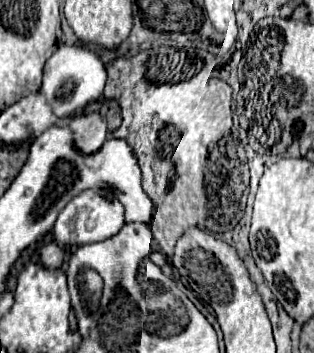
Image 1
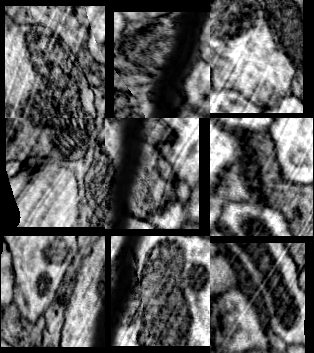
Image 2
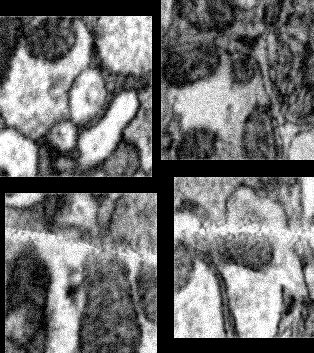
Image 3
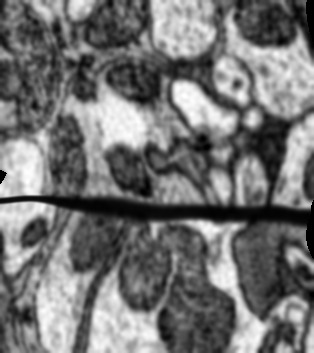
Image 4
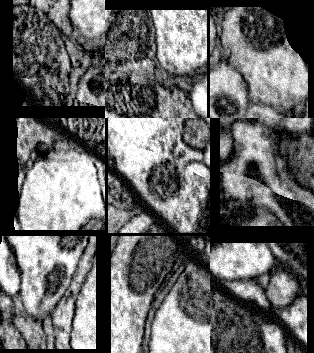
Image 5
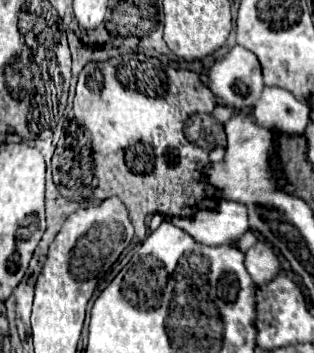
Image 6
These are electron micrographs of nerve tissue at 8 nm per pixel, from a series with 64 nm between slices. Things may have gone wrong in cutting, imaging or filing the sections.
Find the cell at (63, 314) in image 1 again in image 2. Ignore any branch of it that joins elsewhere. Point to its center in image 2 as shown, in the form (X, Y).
(236, 326)

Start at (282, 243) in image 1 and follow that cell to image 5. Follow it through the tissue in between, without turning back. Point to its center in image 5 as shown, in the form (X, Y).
(61, 207)

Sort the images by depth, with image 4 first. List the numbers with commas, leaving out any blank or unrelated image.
4, 3, 2, 6, 5, 1

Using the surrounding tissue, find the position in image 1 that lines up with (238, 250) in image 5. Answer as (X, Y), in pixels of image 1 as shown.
(89, 212)

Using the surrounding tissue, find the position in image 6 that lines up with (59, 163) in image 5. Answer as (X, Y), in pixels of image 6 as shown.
(8, 156)

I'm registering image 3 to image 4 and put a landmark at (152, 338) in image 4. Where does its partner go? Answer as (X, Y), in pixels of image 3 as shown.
(150, 347)

